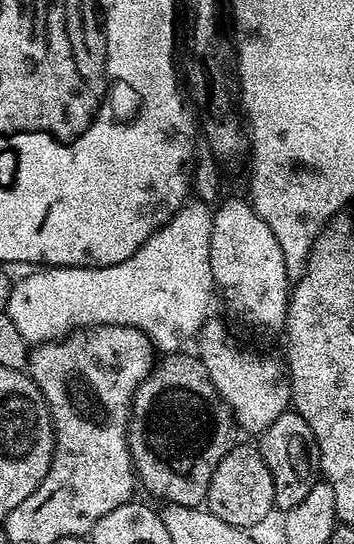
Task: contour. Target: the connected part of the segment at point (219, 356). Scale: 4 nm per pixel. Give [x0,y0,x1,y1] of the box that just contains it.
[199,340,290,434]

